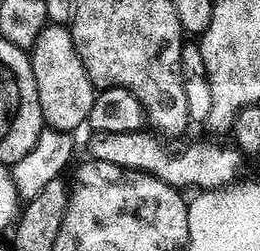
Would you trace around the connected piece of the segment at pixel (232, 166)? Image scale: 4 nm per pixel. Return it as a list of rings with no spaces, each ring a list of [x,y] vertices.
[[[147,129],[133,133],[91,131],[88,136],[86,154],[90,158],[109,161],[111,165],[129,167],[134,171],[145,171],[176,189],[195,187],[193,189],[213,190],[215,187],[235,182],[240,174],[238,171],[241,155],[231,145],[221,147],[215,143],[195,143],[192,147],[187,147],[174,155],[173,152],[163,148],[165,145],[160,136]]]

